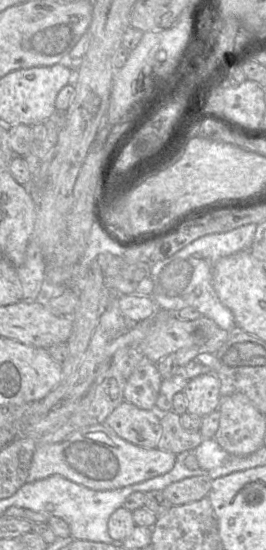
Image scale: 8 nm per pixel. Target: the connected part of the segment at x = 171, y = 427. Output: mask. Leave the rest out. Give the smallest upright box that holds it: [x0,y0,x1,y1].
[158,410,203,454]

